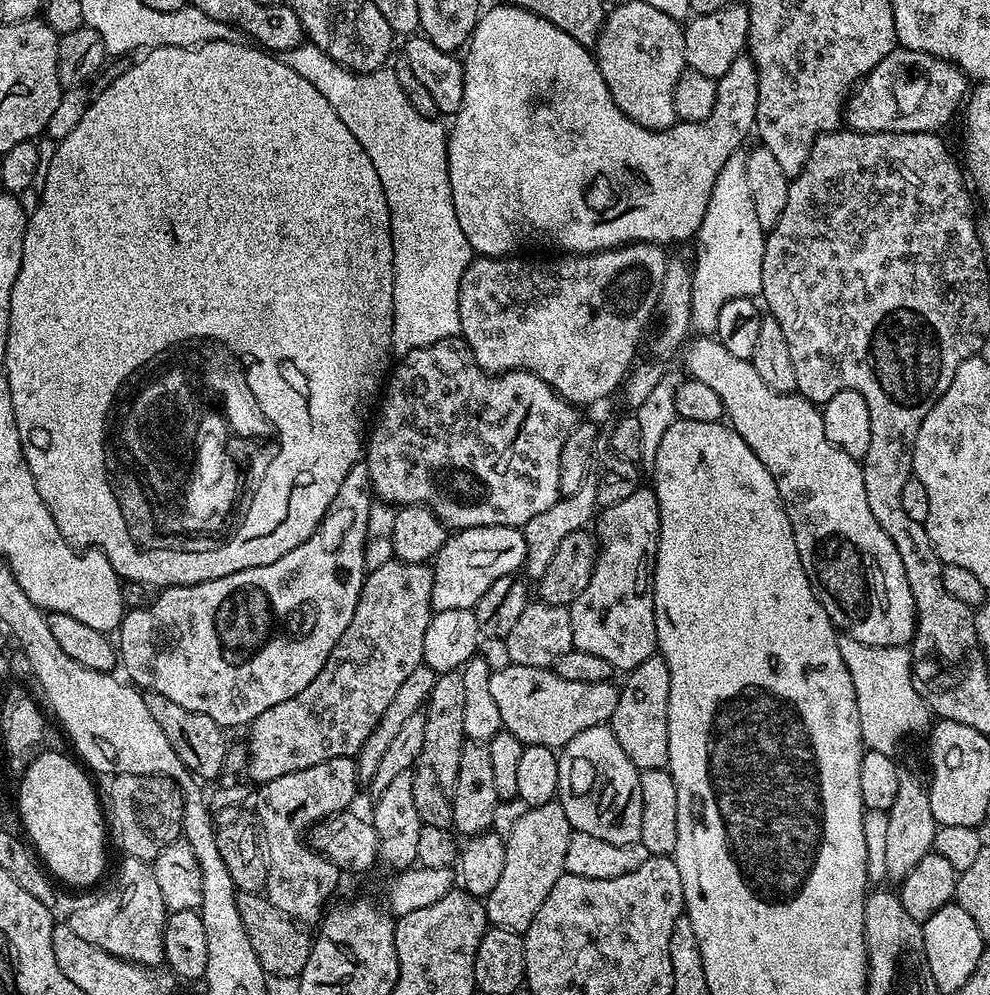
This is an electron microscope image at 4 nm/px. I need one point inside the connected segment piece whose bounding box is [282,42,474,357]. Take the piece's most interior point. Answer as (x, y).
(410, 151)

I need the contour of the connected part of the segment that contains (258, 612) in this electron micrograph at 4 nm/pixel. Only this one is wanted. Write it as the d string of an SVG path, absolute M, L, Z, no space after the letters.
M357 462L346 474L346 478L342 478L342 486L338 486L338 494L334 494L334 502L330 502L330 506L323 512L322 522L318 527L312 529L312 536L306 538L306 542L294 546L294 550L290 550L290 554L282 554L282 558L278 558L278 562L238 570L234 574L226 574L222 578L214 578L206 582L178 584L172 588L165 588L157 595L160 597L153 604L148 604L145 608L136 608L133 612L132 609L125 611L124 619L120 621L118 629L118 637L120 636L118 660L122 668L124 664L125 674L123 673L123 675L137 689L157 692L170 698L170 702L178 702L178 706L186 706L186 710L206 714L206 718L214 718L214 722L218 722L220 727L225 730L240 727L243 729L245 726L251 725L252 721L258 718L258 714L278 706L278 702L286 702L286 698L294 698L294 694L298 694L298 690L306 690L306 686L310 686L310 682L314 682L318 670L322 670L326 658L330 658L330 650L334 650L334 646L338 642L338 638L342 638L346 626L350 626L350 618L354 618L354 606L358 606L358 598L366 575L364 566L366 518L370 515L373 499L374 493L368 477L368 465L364 462Z

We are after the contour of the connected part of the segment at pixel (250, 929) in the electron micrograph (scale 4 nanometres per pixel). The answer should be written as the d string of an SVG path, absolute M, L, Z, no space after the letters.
M241 892L236 895L238 902L238 914L242 917L242 926L246 927L246 936L250 939L250 946L257 955L259 964L262 966L267 975L282 976L284 978L299 977L302 967L309 958L309 950L311 948L311 935L301 925L289 919L288 916L282 914L280 910L272 902L268 900L267 895L255 892Z

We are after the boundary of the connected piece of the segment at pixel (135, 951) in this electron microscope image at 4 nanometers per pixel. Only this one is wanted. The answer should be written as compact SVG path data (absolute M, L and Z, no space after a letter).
M124 856L121 861L116 881L97 900L81 908L73 907L67 913L66 922L78 938L106 950L106 954L155 968L164 964L164 923L168 920L168 907L162 902L162 890L149 861L133 856Z

